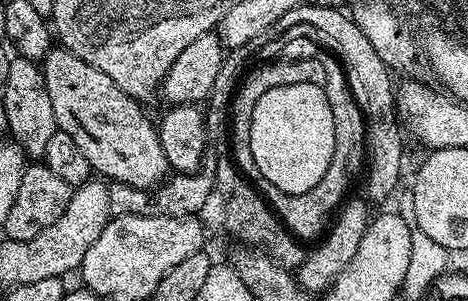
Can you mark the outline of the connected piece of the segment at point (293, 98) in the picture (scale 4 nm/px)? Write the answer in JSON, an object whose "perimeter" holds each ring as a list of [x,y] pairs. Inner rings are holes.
{"perimeter":[[[297,82],[261,94],[257,106],[253,106],[250,126],[247,140],[249,150],[253,150],[253,162],[257,162],[263,179],[273,182],[277,190],[290,196],[305,196],[325,178],[329,158],[333,158],[335,135],[333,110],[329,110],[322,83]]]}

